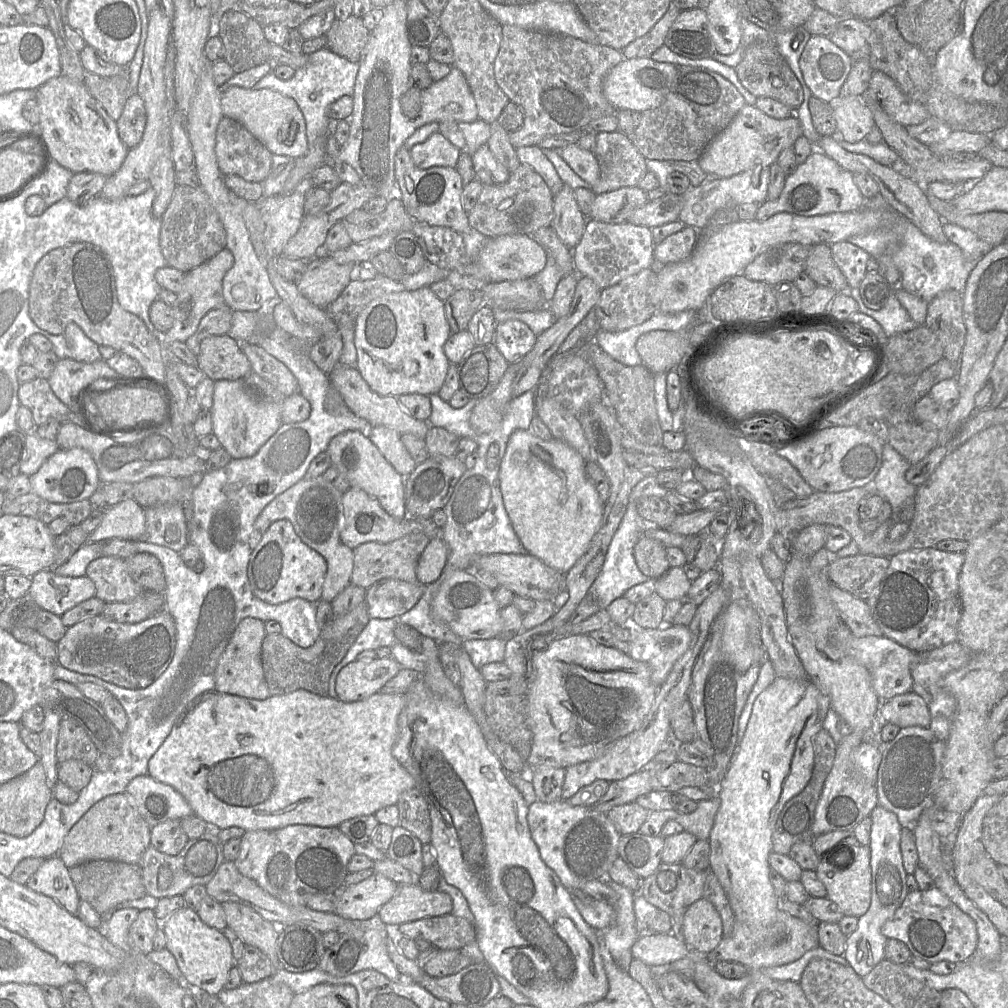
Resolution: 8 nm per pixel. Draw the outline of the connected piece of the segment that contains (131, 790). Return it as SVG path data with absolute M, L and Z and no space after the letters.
M148 774L132 779L124 793L151 828L166 820L180 820L193 815L192 808L181 793Z

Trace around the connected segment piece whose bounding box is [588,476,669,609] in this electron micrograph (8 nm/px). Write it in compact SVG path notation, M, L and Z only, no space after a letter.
M648 476L642 479L632 489L626 512L608 546L602 570L588 590L588 592L597 595L601 609L606 609L611 602L622 597L624 593L633 586L644 583L650 579L639 570L633 554L634 546L643 535L644 530L646 530L645 522L647 522L639 515L637 511L637 503L643 497L655 496L664 498L668 493L669 491L667 489L658 484L655 476Z

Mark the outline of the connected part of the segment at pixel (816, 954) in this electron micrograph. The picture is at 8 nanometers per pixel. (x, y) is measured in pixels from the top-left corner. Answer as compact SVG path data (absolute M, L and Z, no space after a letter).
M818 946L807 951L802 957L794 962L780 966L768 967L762 969L762 971L766 976L773 980L784 980L799 983L804 969L814 958L827 959L842 965L849 965L847 960L844 958L844 955L839 956L832 954Z

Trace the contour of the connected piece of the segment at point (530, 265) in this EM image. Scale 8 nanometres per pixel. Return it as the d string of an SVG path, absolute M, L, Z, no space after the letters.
M504 235L491 238L487 242L477 256L477 261L472 264L469 276L486 282L532 278L545 268L546 262L545 250L530 235Z

